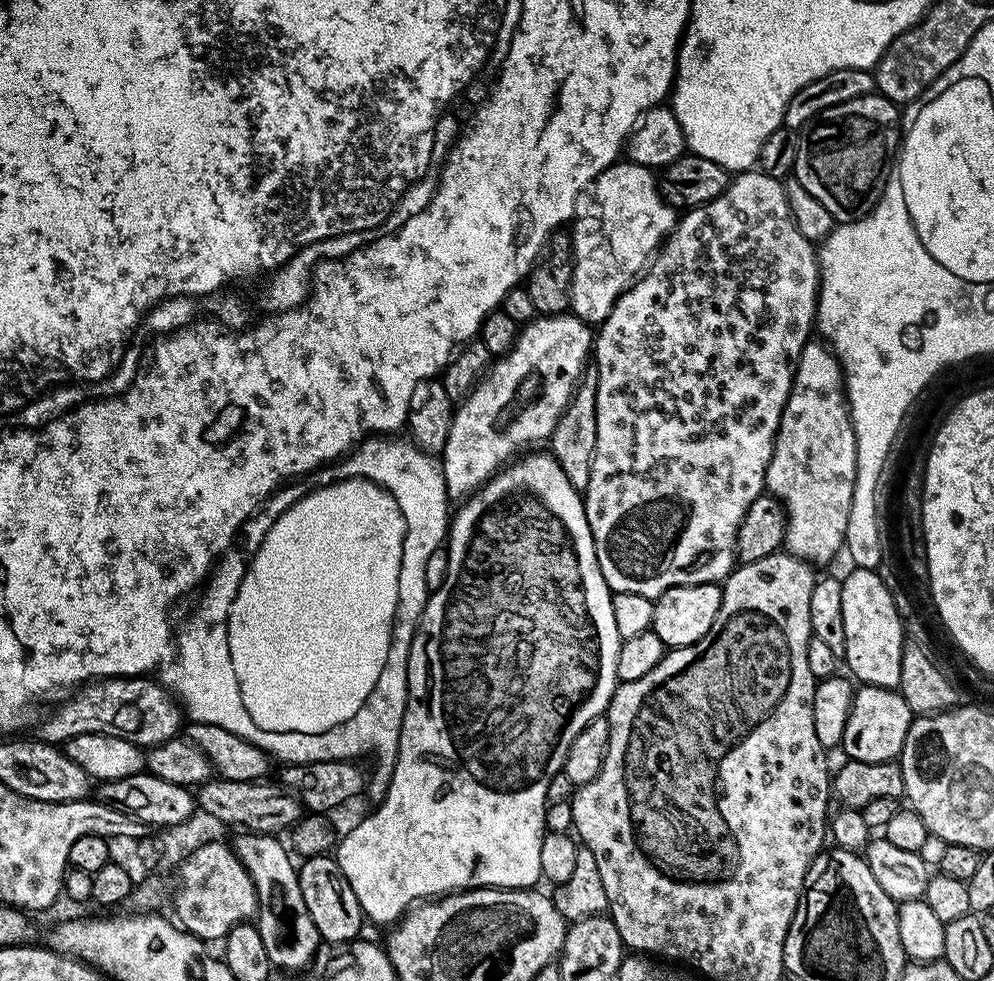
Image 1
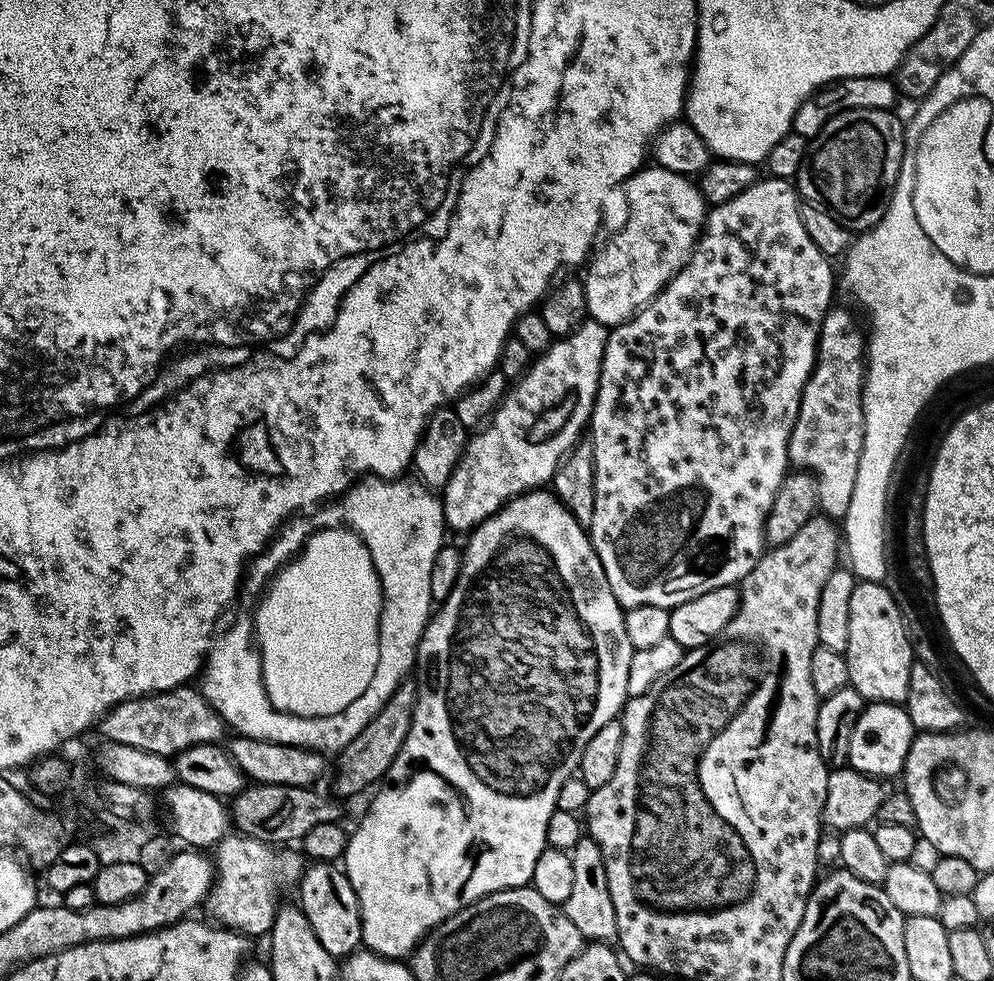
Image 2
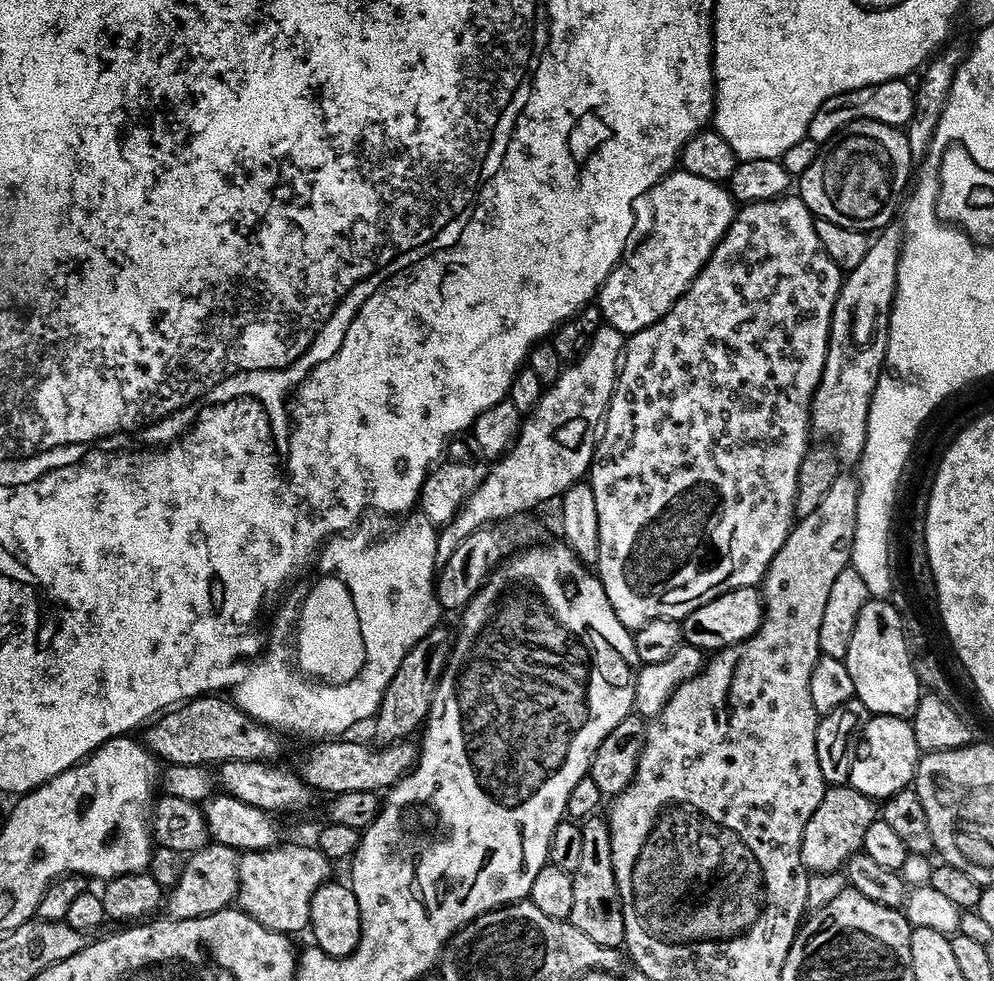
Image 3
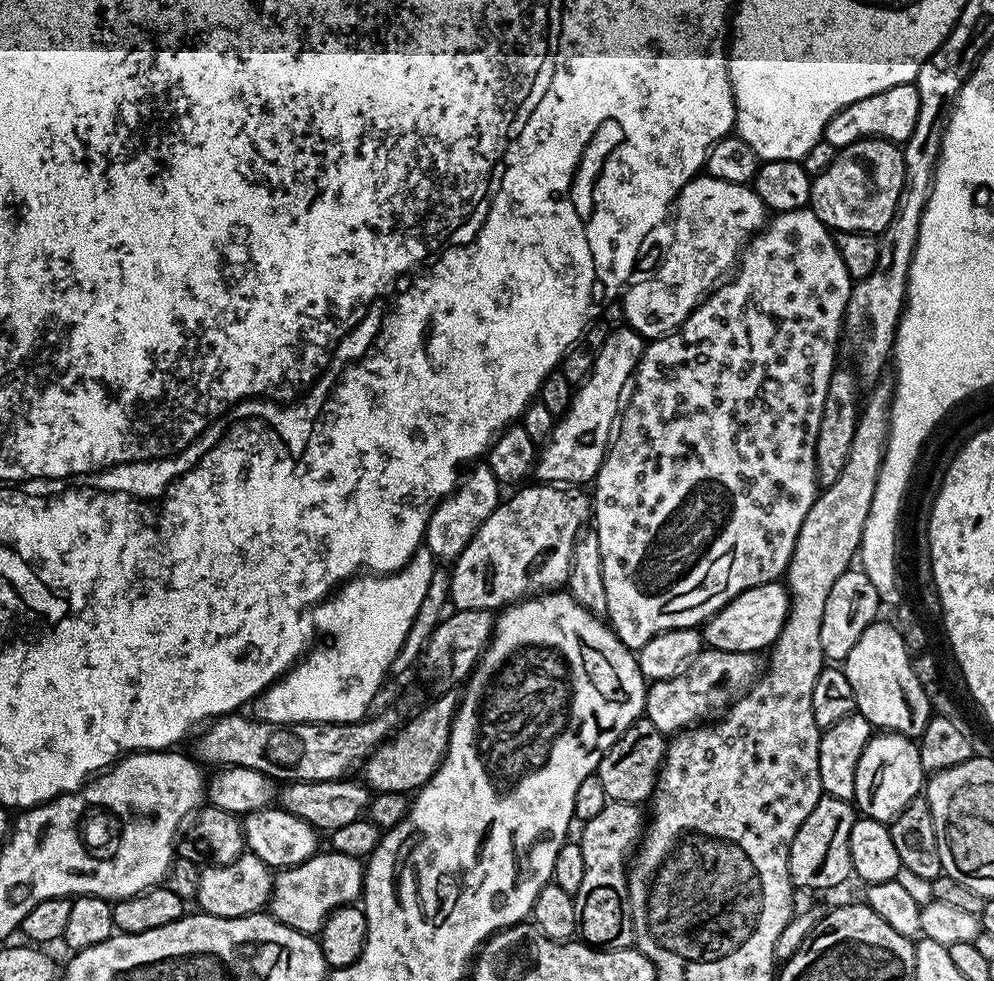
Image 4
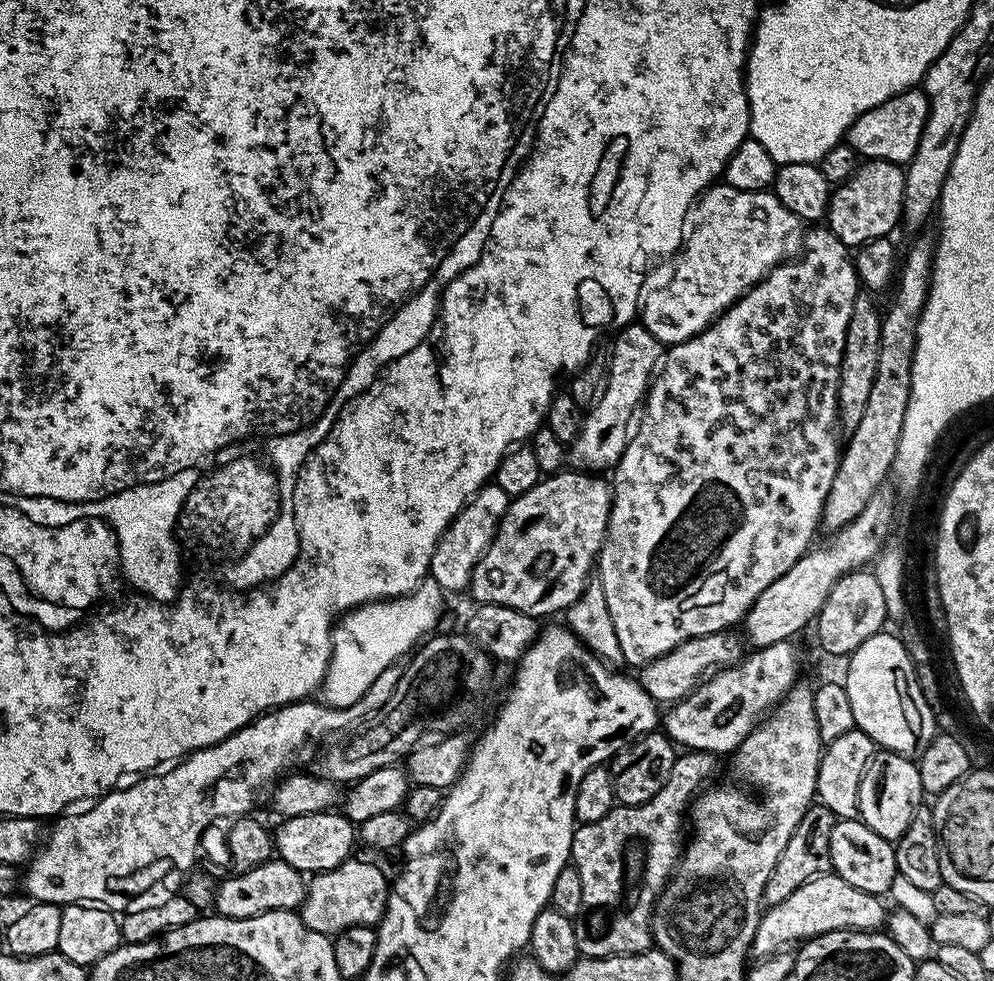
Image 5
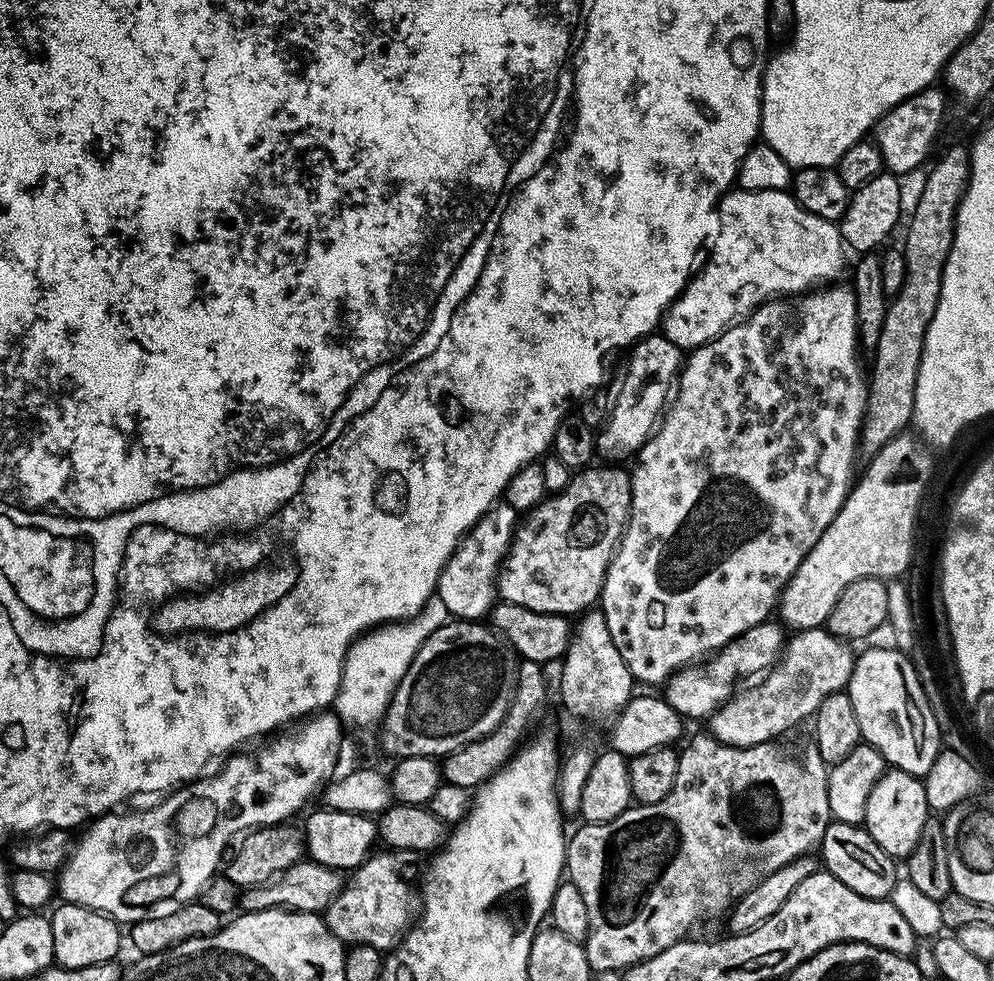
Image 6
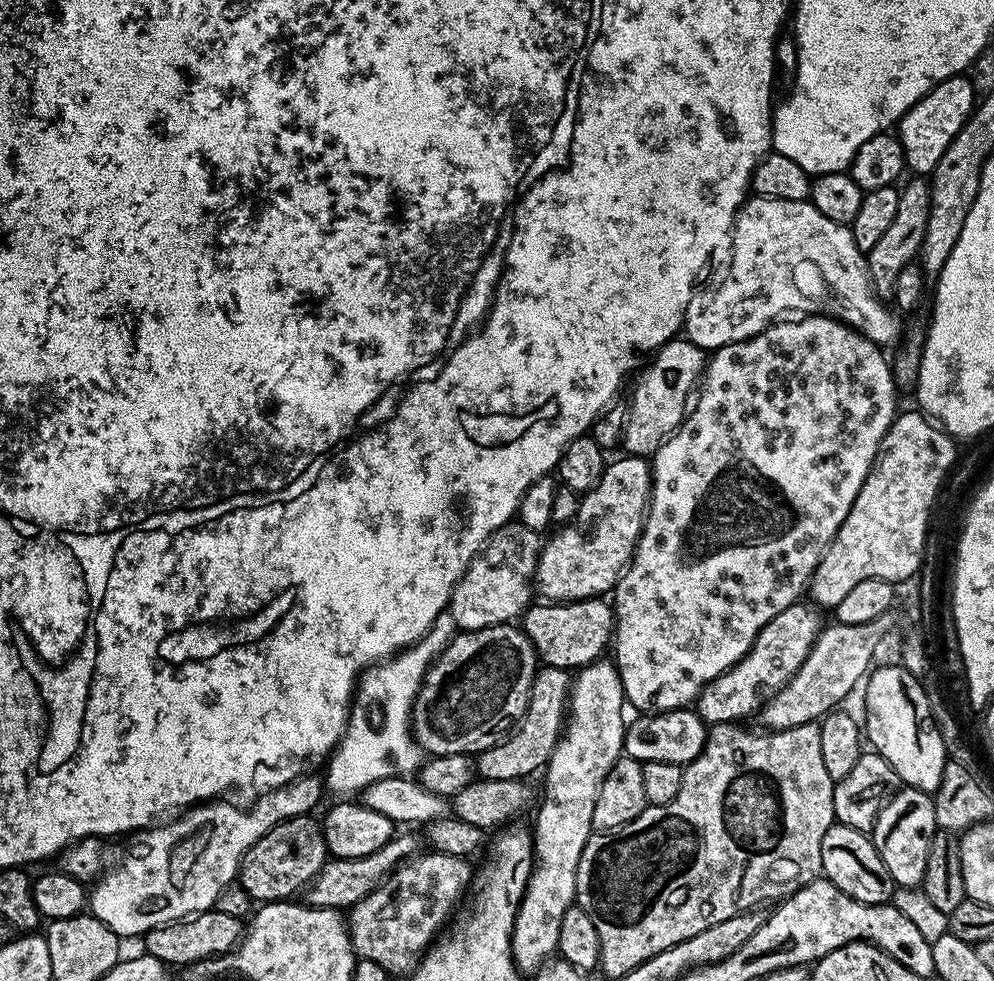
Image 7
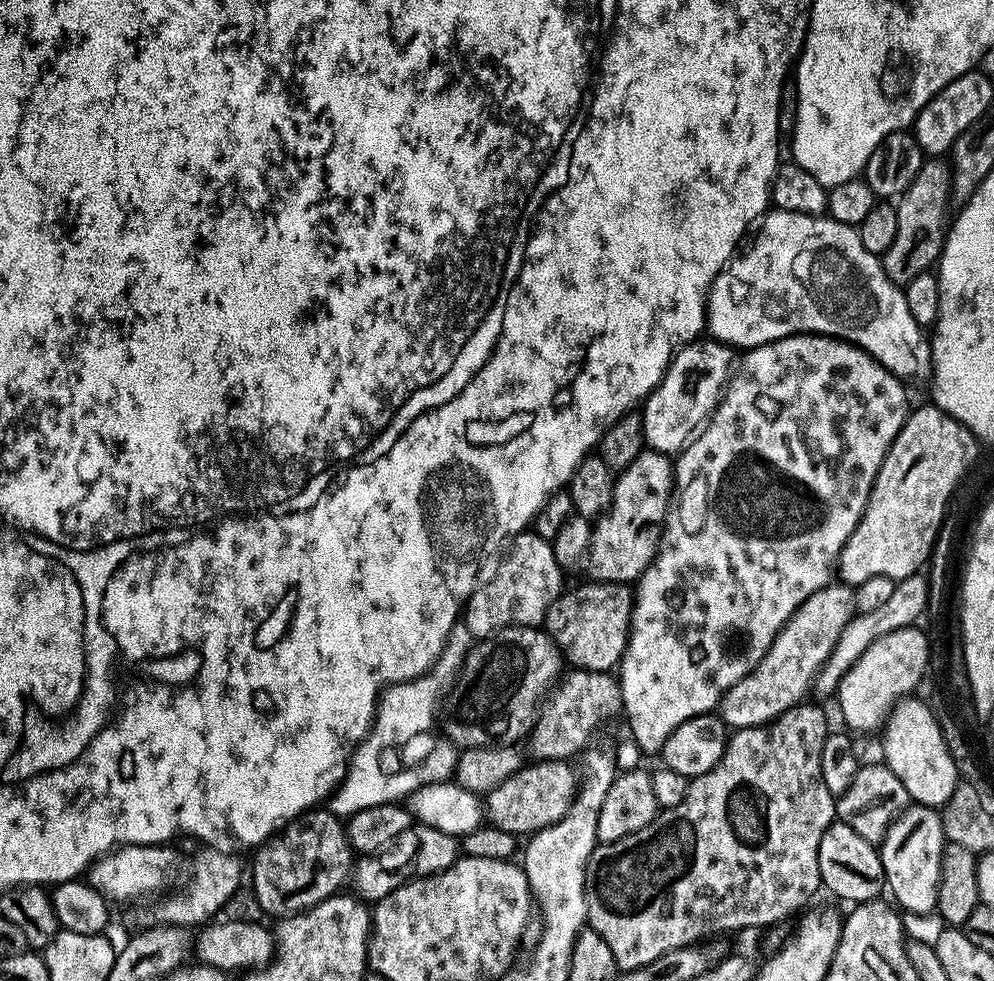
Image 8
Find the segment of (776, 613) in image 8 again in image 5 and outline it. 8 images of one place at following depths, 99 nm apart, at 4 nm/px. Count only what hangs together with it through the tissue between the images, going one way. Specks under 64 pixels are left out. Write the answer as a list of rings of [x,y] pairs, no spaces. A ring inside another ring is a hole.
[[[827,227],[813,228],[816,228],[813,232],[803,233],[804,253],[797,260],[788,258],[783,264],[777,264],[741,300],[734,301],[718,316],[710,327],[686,342],[671,345],[665,351],[662,363],[648,386],[642,401],[644,417],[640,425],[639,420],[635,425],[636,432],[634,428],[622,458],[610,476],[612,509],[608,519],[608,533],[598,557],[598,579],[602,582],[602,590],[606,590],[606,606],[610,606],[610,618],[614,618],[614,630],[622,645],[625,665],[643,666],[690,638],[735,629],[743,621],[750,606],[754,606],[758,594],[762,594],[770,582],[782,578],[782,574],[786,574],[794,562],[804,557],[813,543],[812,535],[816,528],[818,532],[821,527],[820,515],[824,512],[824,503],[830,494],[830,486],[842,455],[841,445],[836,445],[836,391],[842,346],[846,342],[846,322],[850,322],[858,281],[849,245],[840,241]]]

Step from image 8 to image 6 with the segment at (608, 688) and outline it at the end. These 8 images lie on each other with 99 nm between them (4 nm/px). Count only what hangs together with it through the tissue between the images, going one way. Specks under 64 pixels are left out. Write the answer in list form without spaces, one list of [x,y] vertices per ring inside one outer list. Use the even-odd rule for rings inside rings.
[[[520,660],[520,676],[516,680],[516,694],[504,720],[490,734],[462,746],[456,752],[443,757],[442,780],[445,784],[453,784],[467,790],[475,790],[493,776],[502,765],[516,752],[521,744],[529,739],[532,727],[548,700],[548,680],[544,677],[545,669],[533,660]]]

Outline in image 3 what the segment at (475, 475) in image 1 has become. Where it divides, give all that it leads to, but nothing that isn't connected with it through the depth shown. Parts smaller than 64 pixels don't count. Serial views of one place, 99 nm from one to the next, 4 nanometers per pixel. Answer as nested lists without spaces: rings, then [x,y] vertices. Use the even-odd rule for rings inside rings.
[[[601,323],[588,340],[588,349],[567,366],[561,367],[555,380],[545,387],[536,408],[523,417],[520,433],[512,443],[512,449],[485,471],[484,480],[470,494],[470,498],[460,507],[460,512],[439,529],[436,537],[436,562],[444,565],[462,541],[479,528],[511,520],[513,516],[531,513],[535,504],[555,501],[564,491],[585,479],[592,467],[592,456],[596,452],[596,441],[601,431],[608,403],[614,394],[616,376],[620,372],[620,361],[624,355],[625,333],[614,330],[614,326]]]

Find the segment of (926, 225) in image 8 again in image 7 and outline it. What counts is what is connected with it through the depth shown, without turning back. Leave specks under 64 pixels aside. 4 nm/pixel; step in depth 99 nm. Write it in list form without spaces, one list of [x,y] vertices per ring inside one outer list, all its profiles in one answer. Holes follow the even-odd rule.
[[[912,178],[905,188],[899,189],[898,214],[894,214],[894,222],[878,242],[866,254],[868,277],[872,279],[872,291],[885,302],[891,301],[894,294],[894,282],[898,282],[898,274],[902,266],[913,263],[919,257],[922,238],[926,238],[926,218],[930,214],[929,181],[924,178]]]

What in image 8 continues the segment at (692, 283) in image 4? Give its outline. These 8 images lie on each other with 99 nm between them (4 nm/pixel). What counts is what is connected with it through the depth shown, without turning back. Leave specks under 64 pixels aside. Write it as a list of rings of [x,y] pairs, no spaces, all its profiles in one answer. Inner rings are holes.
[[[781,208],[769,211],[767,215],[759,221],[758,229],[760,233],[756,236],[756,241],[752,244],[752,249],[745,256],[737,255],[725,267],[724,271],[716,277],[708,290],[708,307],[706,309],[706,332],[711,339],[718,340],[722,344],[731,346],[736,350],[747,350],[757,348],[766,342],[781,340],[787,336],[797,334],[815,334],[817,336],[835,336],[838,340],[845,340],[848,344],[854,344],[861,348],[863,352],[871,354],[883,368],[890,370],[902,382],[908,380],[927,381],[932,374],[932,345],[925,329],[920,327],[918,322],[910,315],[910,309],[906,306],[906,298],[901,285],[896,284],[884,272],[884,266],[881,257],[877,253],[866,250],[862,246],[862,238],[859,231],[853,225],[843,224],[837,220],[823,216],[807,216],[797,212],[787,212]]]

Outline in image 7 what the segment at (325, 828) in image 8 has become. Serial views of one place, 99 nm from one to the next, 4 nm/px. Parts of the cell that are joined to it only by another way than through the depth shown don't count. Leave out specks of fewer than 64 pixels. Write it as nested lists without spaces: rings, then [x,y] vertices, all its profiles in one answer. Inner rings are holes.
[[[309,814],[309,815],[306,815],[306,816],[295,816],[295,817],[294,817],[294,818],[290,818],[290,819],[289,819],[289,820],[283,820],[283,821],[282,821],[282,822],[278,822],[278,823],[277,823],[277,824],[276,824],[276,825],[274,825],[274,826],[273,826],[273,827],[272,827],[272,829],[270,829],[270,830],[269,830],[269,832],[267,832],[267,833],[266,833],[266,834],[262,834],[262,838],[258,838],[258,842],[254,842],[254,846],[250,846],[250,850],[246,850],[246,854],[245,854],[245,855],[244,855],[244,856],[243,856],[243,858],[241,858],[241,860],[240,860],[240,870],[239,870],[239,873],[238,873],[238,881],[239,881],[239,883],[240,883],[240,885],[241,885],[241,886],[242,886],[242,887],[244,887],[244,888],[245,888],[245,890],[246,890],[246,894],[247,894],[247,895],[248,895],[248,896],[249,896],[249,897],[250,897],[250,899],[251,899],[251,900],[253,900],[253,901],[254,901],[254,902],[275,902],[275,901],[277,901],[277,900],[288,900],[288,899],[289,899],[289,898],[292,898],[292,897],[295,897],[295,896],[292,896],[292,895],[294,895],[294,894],[295,894],[295,892],[300,892],[300,893],[303,893],[303,892],[304,892],[304,891],[305,891],[305,889],[307,889],[307,887],[308,887],[308,885],[309,885],[309,884],[311,884],[311,883],[312,883],[312,878],[313,878],[313,873],[317,873],[317,872],[320,872],[320,871],[321,871],[321,870],[322,870],[322,866],[323,866],[323,865],[324,865],[324,864],[325,864],[325,863],[326,863],[326,861],[327,861],[327,860],[329,860],[329,858],[330,858],[330,857],[329,857],[329,855],[328,855],[328,847],[327,847],[327,846],[326,846],[326,838],[325,838],[325,837],[324,837],[324,825],[323,825],[323,823],[321,823],[321,821],[320,821],[320,820],[319,820],[319,819],[317,819],[317,817],[316,817],[316,820],[315,820],[315,818],[314,818],[314,817],[315,817],[315,815],[312,815],[312,814]],[[296,856],[297,856],[297,858],[298,858],[298,859],[300,859],[300,860],[304,860],[304,859],[306,859],[306,858],[307,858],[307,856],[309,856],[309,858],[310,858],[310,859],[312,859],[312,869],[311,869],[311,871],[312,871],[312,872],[313,872],[313,873],[312,873],[312,872],[311,872],[311,871],[309,871],[309,872],[308,872],[308,868],[307,868],[307,866],[306,866],[306,865],[304,865],[304,864],[300,864],[300,865],[298,865],[298,866],[297,866],[297,868],[296,868]]]

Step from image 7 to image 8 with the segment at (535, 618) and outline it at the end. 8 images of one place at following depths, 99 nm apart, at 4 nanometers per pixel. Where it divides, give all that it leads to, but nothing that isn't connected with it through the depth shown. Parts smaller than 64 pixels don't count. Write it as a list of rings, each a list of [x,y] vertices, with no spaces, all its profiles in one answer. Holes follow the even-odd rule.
[[[592,580],[587,583],[561,591],[560,597],[550,605],[544,615],[542,628],[559,646],[560,655],[572,668],[585,668],[587,672],[612,672],[624,657],[624,648],[628,645],[628,628],[632,625],[634,592],[627,584],[615,584],[605,580]]]

